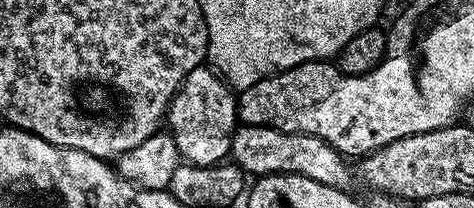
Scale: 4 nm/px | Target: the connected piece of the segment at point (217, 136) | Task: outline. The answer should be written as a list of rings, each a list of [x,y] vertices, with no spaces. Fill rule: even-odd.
[[[201,66],[190,70],[168,104],[166,117],[167,131],[171,132],[181,157],[187,163],[210,167],[229,159],[232,136],[238,127],[237,99],[237,93],[211,67]]]

